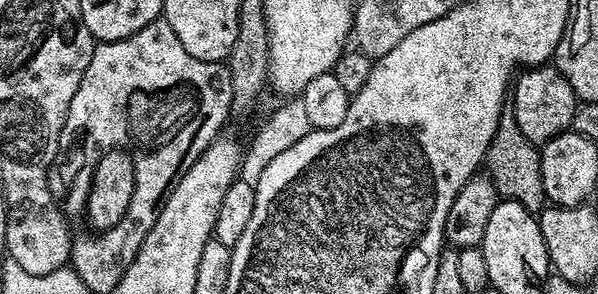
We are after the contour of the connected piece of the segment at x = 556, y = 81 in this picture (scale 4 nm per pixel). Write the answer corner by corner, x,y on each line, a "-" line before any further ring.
532,66
521,71
510,92
510,111
518,122
518,130
537,146
571,129
577,103
574,90
555,66

